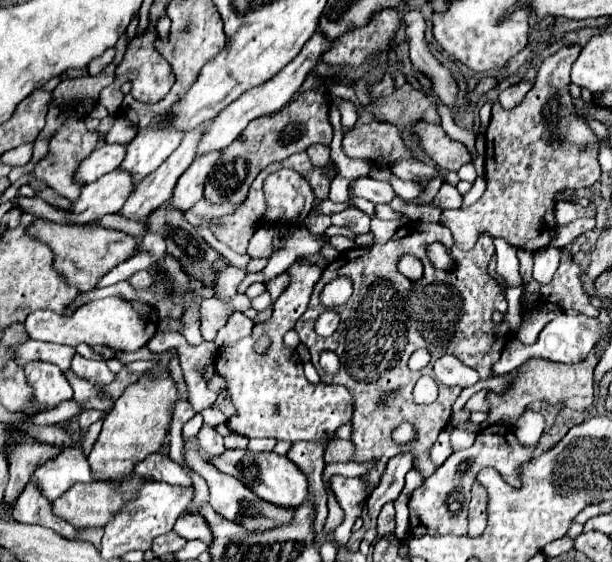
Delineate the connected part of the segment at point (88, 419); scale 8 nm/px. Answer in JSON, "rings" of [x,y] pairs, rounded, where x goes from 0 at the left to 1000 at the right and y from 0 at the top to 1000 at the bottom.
{"rings":[[[137,730],[137,733],[127,738],[127,753],[134,767],[142,769],[154,751],[167,747],[170,740],[173,740],[173,737],[167,737],[167,733],[160,733],[160,730]]]}

